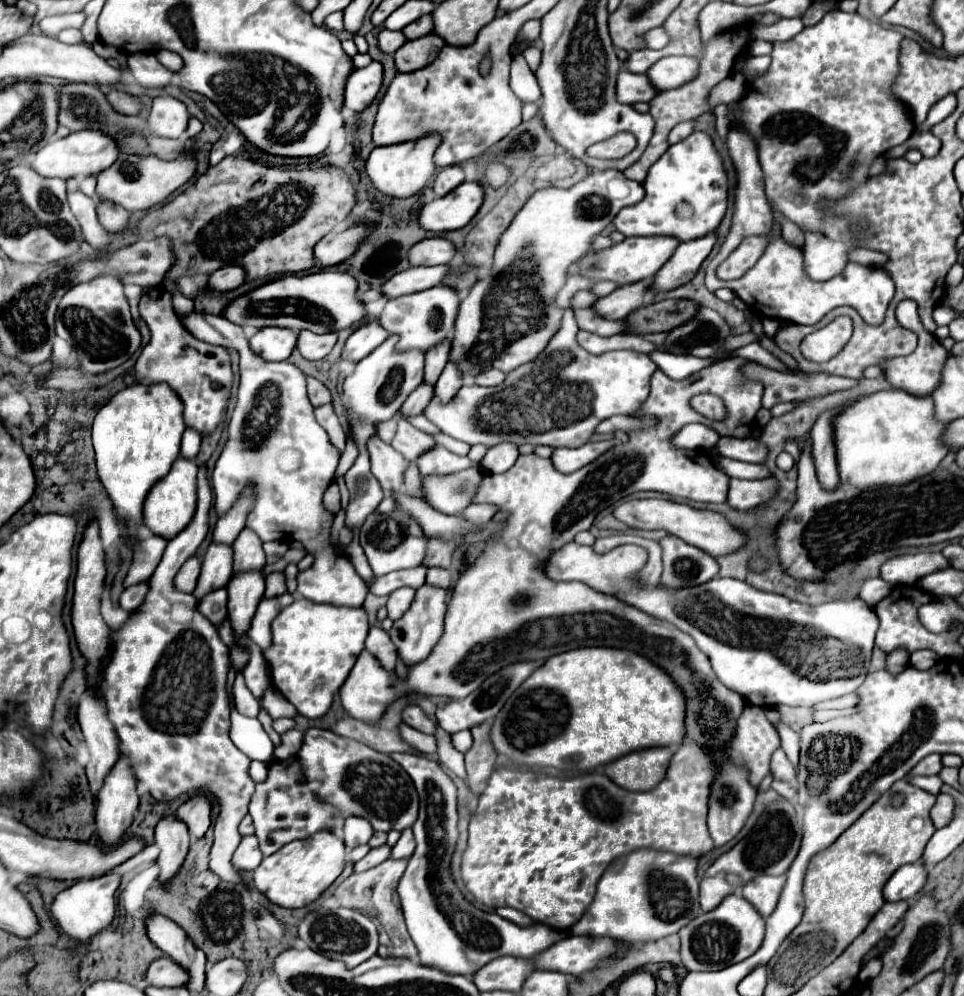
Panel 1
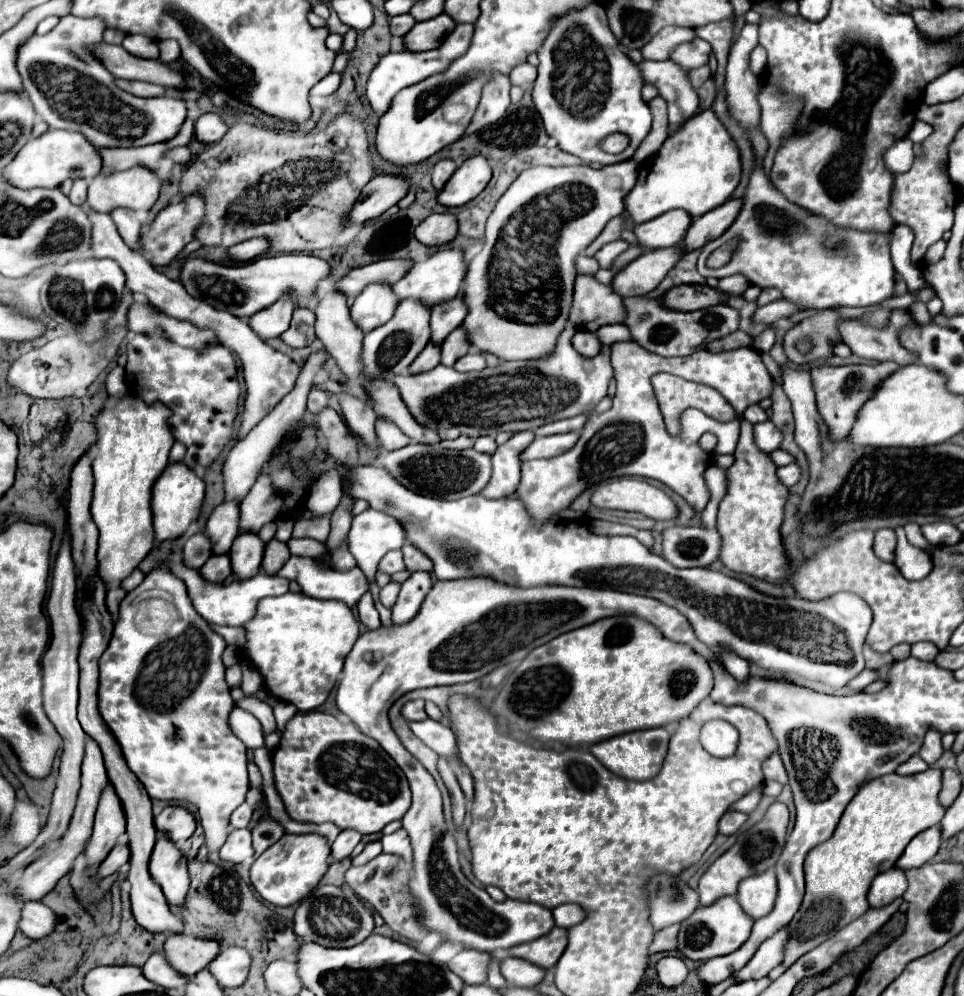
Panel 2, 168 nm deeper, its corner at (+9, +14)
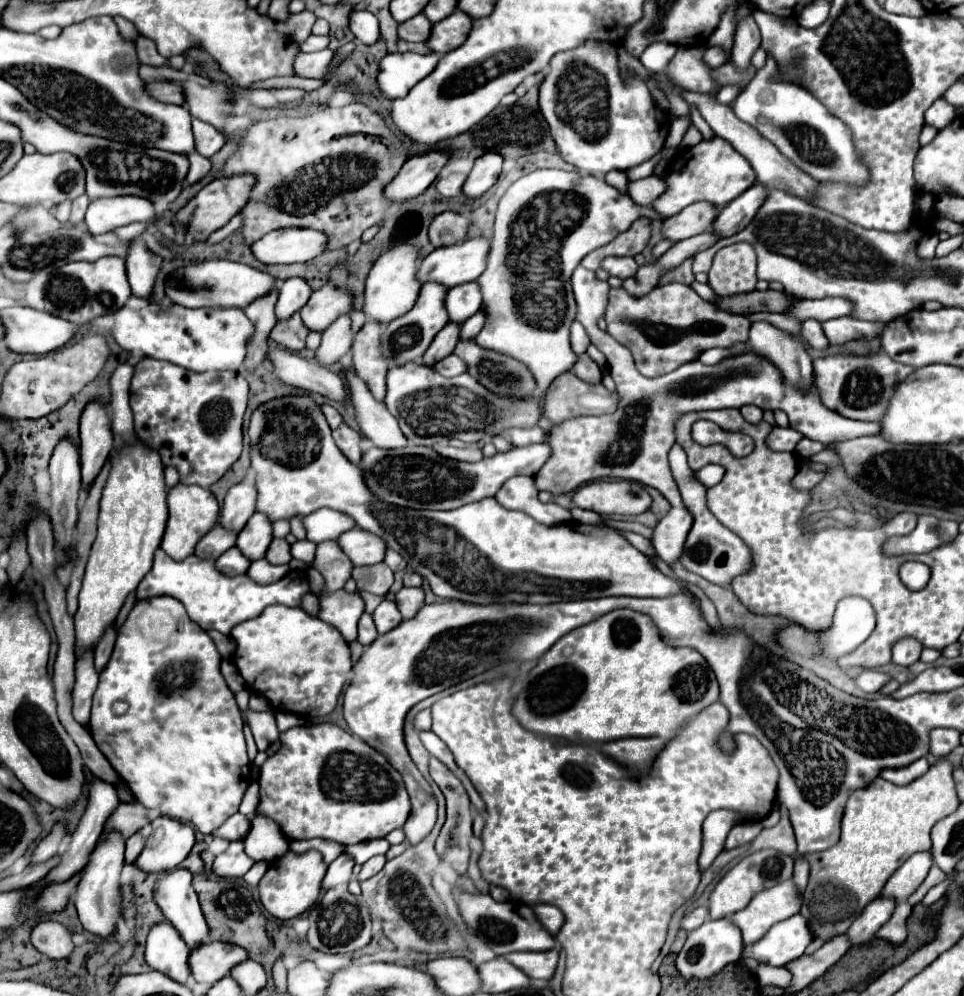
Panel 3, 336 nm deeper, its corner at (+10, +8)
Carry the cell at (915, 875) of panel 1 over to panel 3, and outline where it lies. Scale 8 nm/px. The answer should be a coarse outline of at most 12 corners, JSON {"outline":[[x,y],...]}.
{"outline":[[882,898],[852,922],[846,932],[852,946],[868,944],[884,922],[894,902]]}

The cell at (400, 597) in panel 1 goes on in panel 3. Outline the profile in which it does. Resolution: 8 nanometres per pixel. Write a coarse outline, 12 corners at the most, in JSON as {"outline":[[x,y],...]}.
{"outline":[[384,600],[372,614],[378,634],[402,622],[398,606]]}

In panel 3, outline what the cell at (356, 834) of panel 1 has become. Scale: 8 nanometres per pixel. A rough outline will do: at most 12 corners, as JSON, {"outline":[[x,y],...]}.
{"outline":[[340,854],[322,880],[322,890],[348,884],[354,860]]}

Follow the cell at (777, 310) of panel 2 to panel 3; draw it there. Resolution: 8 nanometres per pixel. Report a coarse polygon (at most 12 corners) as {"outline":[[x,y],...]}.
{"outline":[[848,298],[798,300],[788,310],[798,320],[818,322],[850,316]]}

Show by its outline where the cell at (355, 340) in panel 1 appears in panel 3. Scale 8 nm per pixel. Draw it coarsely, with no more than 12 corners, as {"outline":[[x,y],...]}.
{"outline":[[386,250],[372,266],[362,310],[388,324],[420,294],[420,250]]}

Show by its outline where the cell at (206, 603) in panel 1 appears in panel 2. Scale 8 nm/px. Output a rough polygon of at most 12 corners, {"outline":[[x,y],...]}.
{"outline":[[213,554],[199,568],[203,580],[221,584],[231,576],[229,556]]}

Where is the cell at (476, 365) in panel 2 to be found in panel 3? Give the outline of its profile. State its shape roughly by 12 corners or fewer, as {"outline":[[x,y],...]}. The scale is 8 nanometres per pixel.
{"outline":[[450,354],[432,366],[442,376],[466,372],[464,362]]}

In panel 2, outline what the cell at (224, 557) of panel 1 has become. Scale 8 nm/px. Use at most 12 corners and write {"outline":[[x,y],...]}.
{"outline":[[219,504],[205,534],[213,554],[227,554],[237,536],[237,504]]}

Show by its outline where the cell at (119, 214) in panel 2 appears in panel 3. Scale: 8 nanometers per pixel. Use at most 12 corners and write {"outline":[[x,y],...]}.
{"outline":[[144,240],[126,256],[126,272],[136,298],[152,296],[162,258]]}

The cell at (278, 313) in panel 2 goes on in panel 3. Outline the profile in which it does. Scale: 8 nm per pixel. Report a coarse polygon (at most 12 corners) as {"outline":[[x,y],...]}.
{"outline":[[304,278],[280,284],[276,318],[290,318],[310,298]]}

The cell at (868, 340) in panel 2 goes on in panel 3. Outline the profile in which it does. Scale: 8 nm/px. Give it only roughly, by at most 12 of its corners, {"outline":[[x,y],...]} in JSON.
{"outline":[[834,318],[822,322],[830,344],[856,338],[874,338],[882,322],[858,318]]}

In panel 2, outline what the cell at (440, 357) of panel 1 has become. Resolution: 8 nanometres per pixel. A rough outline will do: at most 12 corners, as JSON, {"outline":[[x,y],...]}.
{"outline":[[461,294],[431,310],[431,342],[441,344],[465,318]]}

